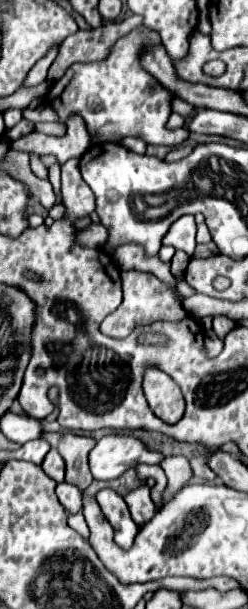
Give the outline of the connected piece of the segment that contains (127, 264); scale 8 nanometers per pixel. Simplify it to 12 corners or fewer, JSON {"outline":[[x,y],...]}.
{"outline":[[135,243],[117,247],[115,261],[127,269],[153,273],[175,287],[169,263],[149,257]]}

